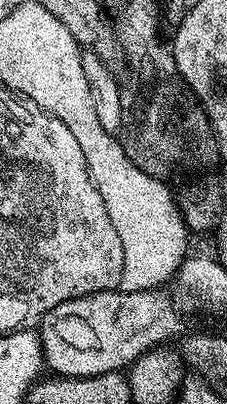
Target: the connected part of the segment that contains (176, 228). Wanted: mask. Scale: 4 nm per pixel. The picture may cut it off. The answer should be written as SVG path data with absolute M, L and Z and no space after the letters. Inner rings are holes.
M94 110L92 112L92 126L76 126L76 122L68 122L68 114L59 114L57 118L66 124L82 148L92 182L106 203L107 215L110 216L111 224L114 225L114 230L122 243L123 279L118 288L126 292L144 291L157 289L159 286L165 285L166 280L171 281L175 277L176 271L179 270L180 263L187 255L186 248L188 238L190 238L190 231L186 227L177 199L174 200L167 186L156 179L159 177L142 172L133 164L128 158L123 143L121 141L120 143L116 142L112 139L115 137L102 128Z

